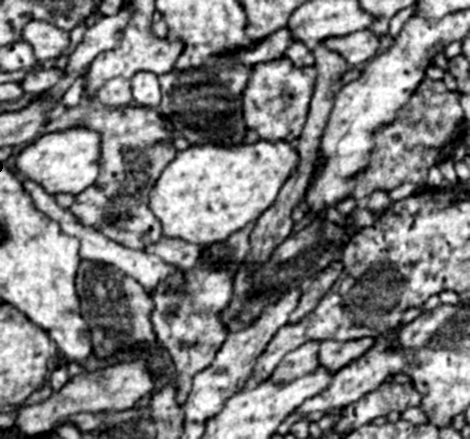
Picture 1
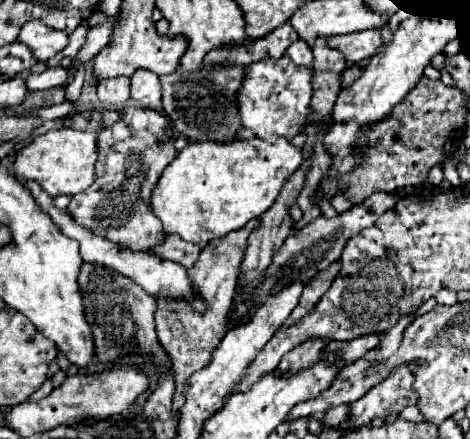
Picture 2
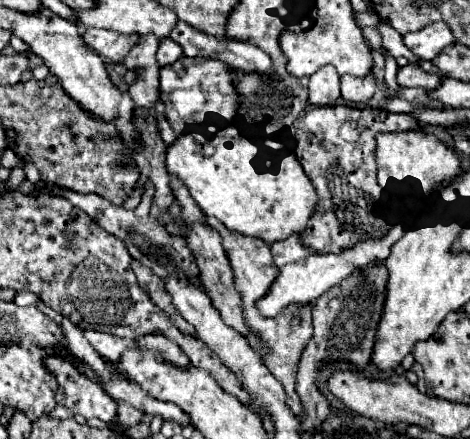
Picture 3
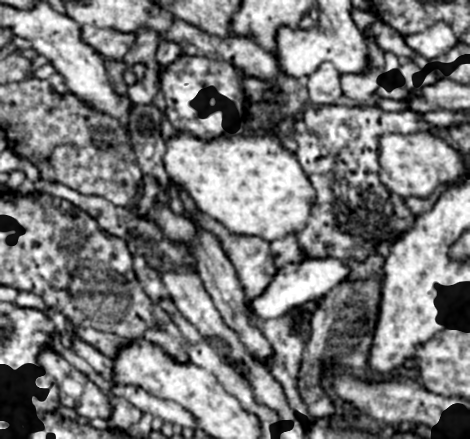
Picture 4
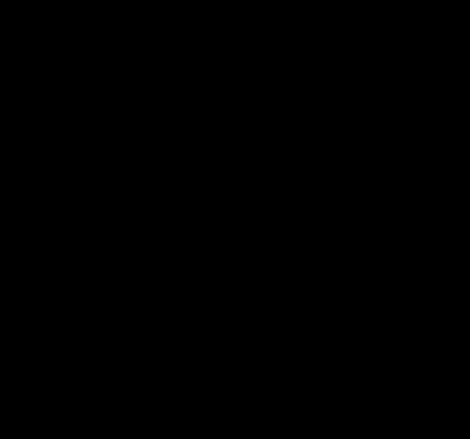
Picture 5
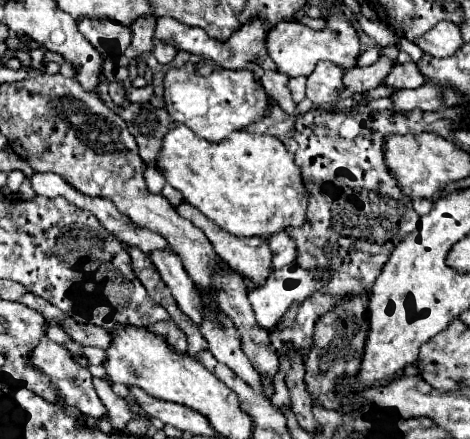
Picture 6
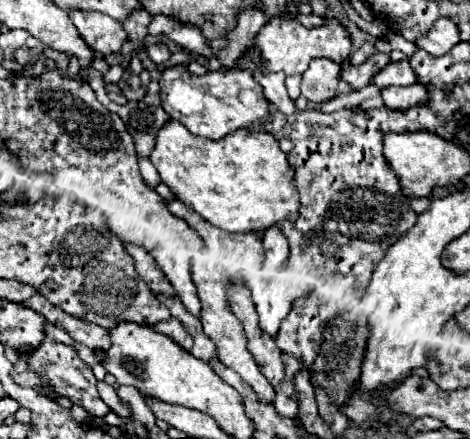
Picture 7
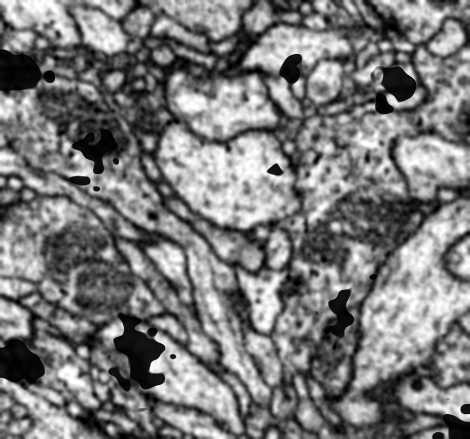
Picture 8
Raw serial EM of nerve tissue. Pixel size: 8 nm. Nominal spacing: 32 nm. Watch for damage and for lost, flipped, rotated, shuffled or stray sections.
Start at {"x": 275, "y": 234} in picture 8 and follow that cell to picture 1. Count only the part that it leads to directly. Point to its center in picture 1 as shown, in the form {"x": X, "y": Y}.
{"x": 173, "y": 251}

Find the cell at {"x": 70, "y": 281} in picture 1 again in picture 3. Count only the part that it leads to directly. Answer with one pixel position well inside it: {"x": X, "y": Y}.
{"x": 427, "y": 281}

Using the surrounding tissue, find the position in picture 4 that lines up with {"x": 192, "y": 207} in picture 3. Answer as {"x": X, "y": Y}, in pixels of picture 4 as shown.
{"x": 192, "y": 207}

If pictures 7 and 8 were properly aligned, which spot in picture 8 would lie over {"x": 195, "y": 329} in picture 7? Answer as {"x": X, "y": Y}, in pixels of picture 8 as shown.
{"x": 190, "y": 327}

